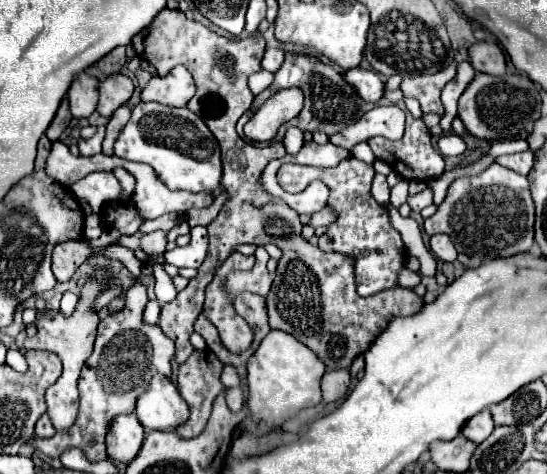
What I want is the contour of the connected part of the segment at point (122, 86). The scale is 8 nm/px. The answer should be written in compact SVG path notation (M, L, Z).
M125 74L107 76L99 86L99 102L97 112L101 116L111 116L119 106L123 106L133 94L133 82Z

